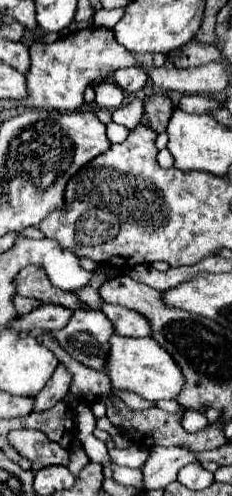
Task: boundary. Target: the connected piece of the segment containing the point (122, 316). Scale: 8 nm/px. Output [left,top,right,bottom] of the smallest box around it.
[101,305,151,337]

